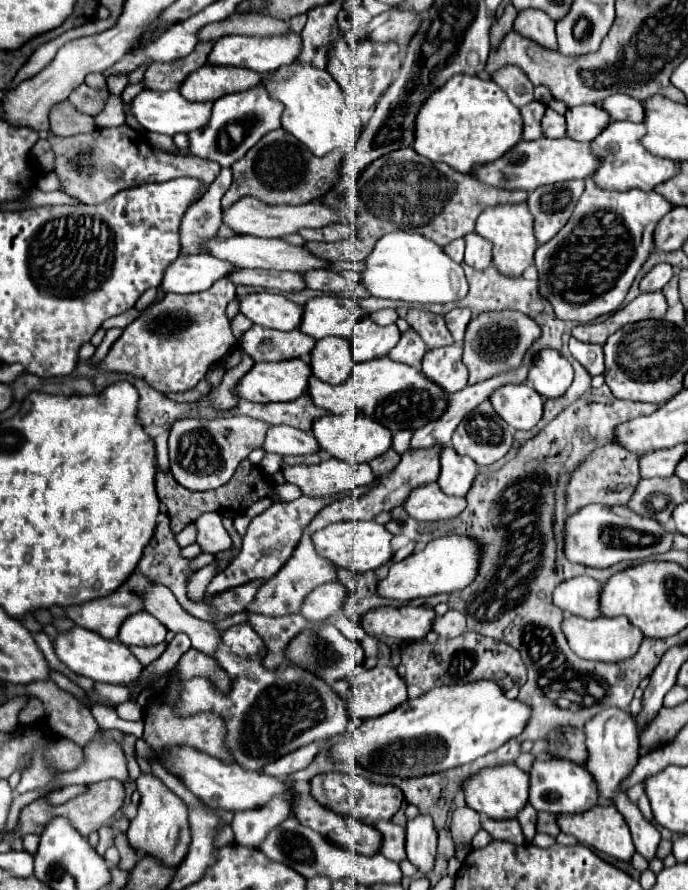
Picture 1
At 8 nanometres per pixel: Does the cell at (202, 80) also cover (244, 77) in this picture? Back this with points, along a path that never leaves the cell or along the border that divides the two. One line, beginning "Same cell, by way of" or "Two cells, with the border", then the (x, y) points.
Same cell, by way of (223, 75)

